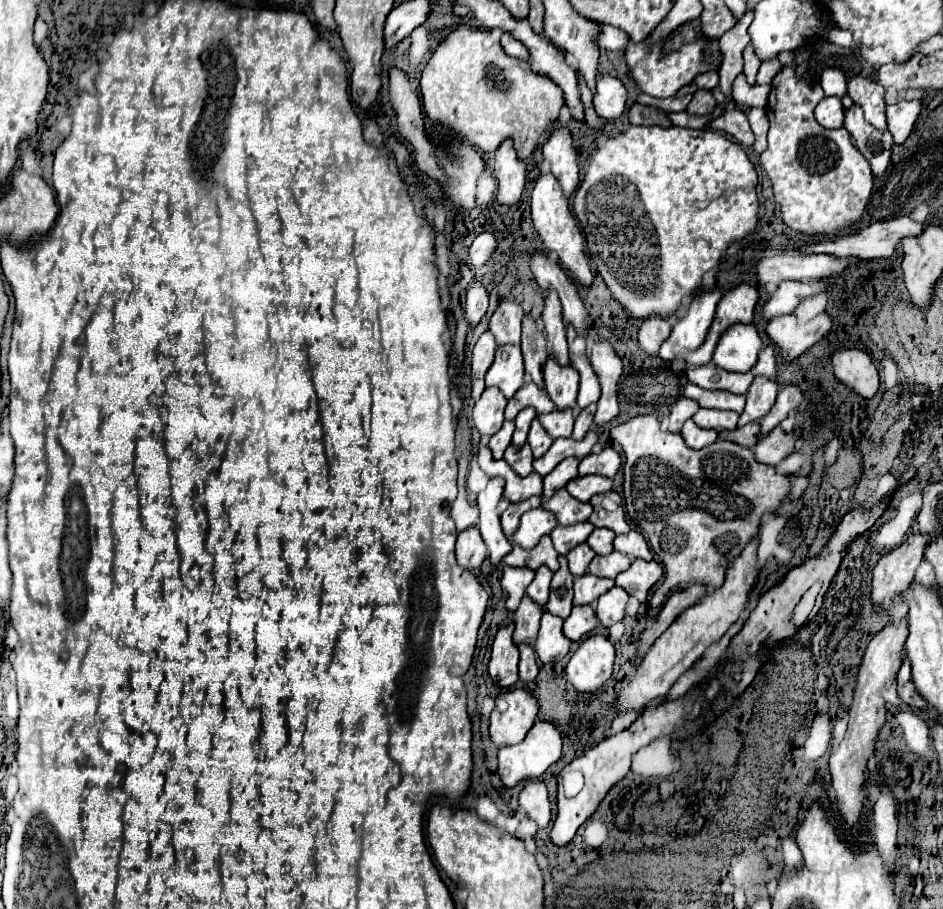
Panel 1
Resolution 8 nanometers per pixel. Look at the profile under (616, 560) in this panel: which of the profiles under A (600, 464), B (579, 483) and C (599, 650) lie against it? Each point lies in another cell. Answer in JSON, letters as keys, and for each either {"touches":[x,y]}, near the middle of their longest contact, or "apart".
{"A":"apart","B":"apart","C":"apart"}

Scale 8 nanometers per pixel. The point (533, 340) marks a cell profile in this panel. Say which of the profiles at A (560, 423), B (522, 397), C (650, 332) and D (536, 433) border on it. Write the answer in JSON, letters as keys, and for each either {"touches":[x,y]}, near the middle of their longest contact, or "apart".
{"A":"apart","B":{"touches":[535,384]},"C":"apart","D":"apart"}

